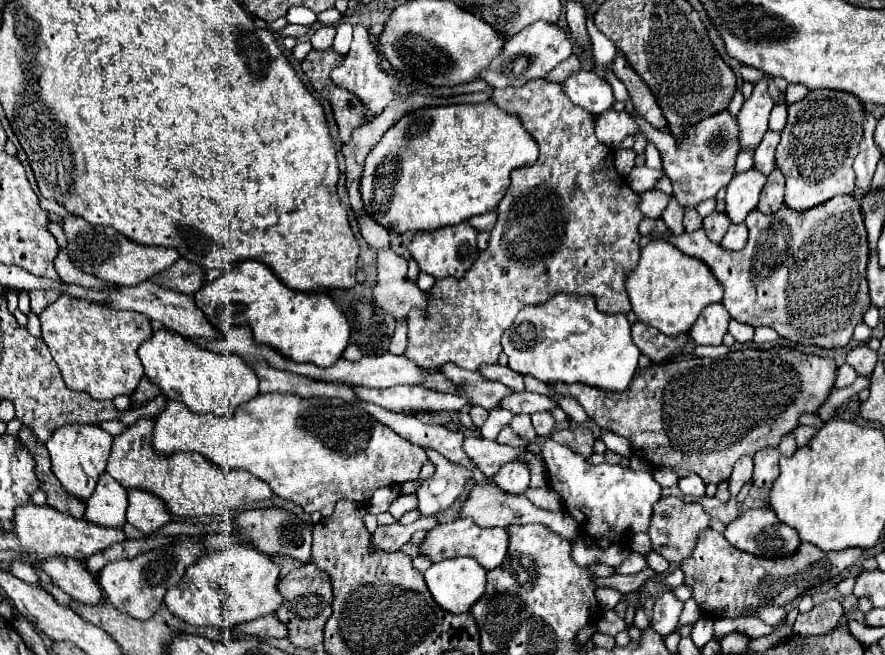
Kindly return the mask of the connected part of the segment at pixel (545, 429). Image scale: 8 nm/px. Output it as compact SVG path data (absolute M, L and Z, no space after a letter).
M539 411L539 413L531 415L531 421L533 421L533 427L535 427L535 431L537 431L539 437L549 437L551 431L553 431L553 427L555 427L555 419L547 411Z

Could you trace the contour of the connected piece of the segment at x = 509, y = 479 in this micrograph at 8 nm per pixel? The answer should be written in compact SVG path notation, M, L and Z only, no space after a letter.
M509 461L497 471L495 483L507 493L523 493L529 487L529 469L525 463Z

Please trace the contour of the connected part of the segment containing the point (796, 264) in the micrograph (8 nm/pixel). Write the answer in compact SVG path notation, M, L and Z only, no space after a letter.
M835 195L827 203L821 203L805 213L797 213L787 207L781 207L771 215L753 211L745 225L749 229L749 241L741 251L727 251L721 245L711 243L703 229L695 233L669 233L661 237L685 255L701 259L707 267L711 267L725 291L721 303L729 311L731 319L751 327L771 327L779 333L779 337L799 345L817 345L825 349L845 347L851 341L855 325L861 323L863 313L869 309L869 287L865 275L869 259L867 229L855 197Z

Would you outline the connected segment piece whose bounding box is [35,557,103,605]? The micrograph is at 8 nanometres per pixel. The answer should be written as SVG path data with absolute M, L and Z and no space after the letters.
M51 557L43 563L35 563L35 569L51 575L53 583L61 587L65 593L69 593L71 599L85 605L101 605L103 591L95 583L93 575L79 561L65 557Z

